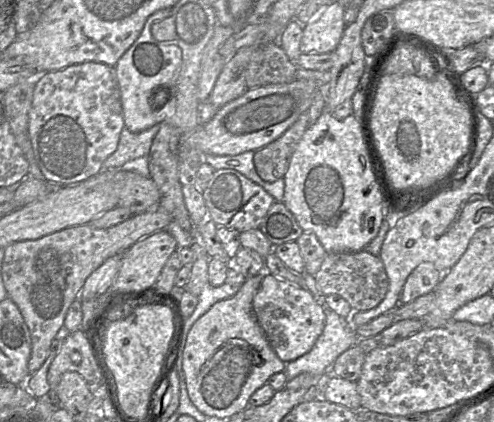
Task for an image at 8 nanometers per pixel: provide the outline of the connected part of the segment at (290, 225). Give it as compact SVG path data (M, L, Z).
M274 202L259 229L273 246L296 241L304 232L283 202Z

